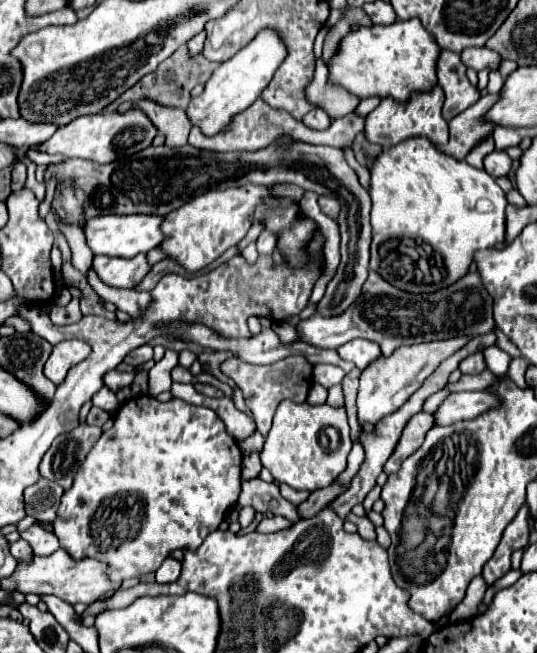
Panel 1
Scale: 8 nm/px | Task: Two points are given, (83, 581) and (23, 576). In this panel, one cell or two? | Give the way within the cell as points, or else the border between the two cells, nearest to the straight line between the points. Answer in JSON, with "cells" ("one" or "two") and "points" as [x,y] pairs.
{"cells":"one","points":[[55,578]]}

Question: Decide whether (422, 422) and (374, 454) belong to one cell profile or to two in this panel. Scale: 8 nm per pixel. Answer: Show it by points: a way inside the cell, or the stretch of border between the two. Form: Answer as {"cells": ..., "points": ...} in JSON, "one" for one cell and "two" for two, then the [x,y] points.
{"cells":"two","points":[[384,472],[385,464],[395,451],[407,422],[415,414],[423,411]]}

